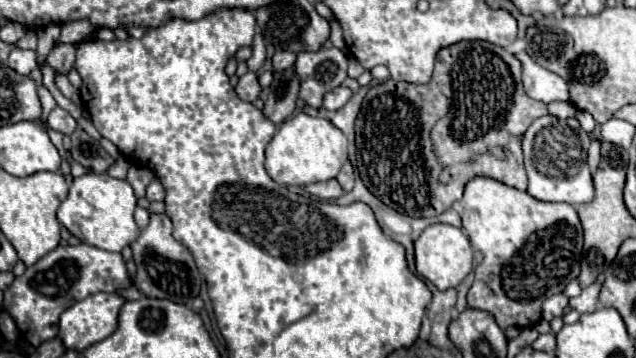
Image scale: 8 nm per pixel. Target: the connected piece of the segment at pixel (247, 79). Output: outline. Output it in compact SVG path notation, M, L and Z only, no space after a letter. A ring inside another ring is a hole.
M247 72L239 78L239 84L237 84L237 96L241 100L247 100L247 102L253 102L259 94L261 94L261 86L259 86L259 80L257 80L257 74L255 72Z

